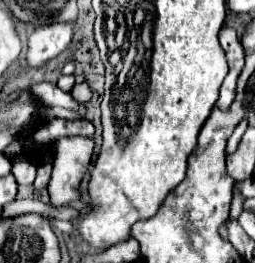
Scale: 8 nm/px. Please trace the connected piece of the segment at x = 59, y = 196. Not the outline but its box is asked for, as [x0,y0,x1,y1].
[48,136,94,208]

